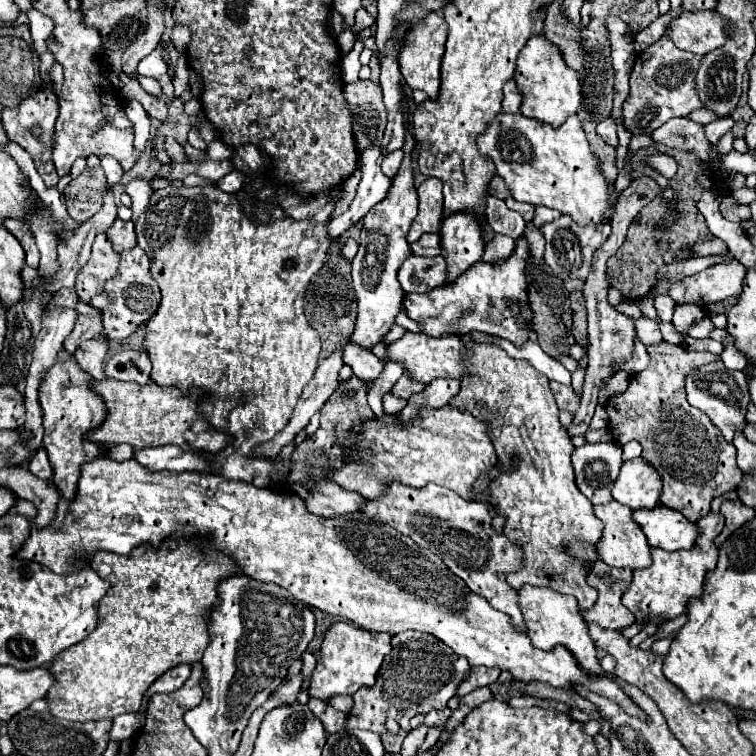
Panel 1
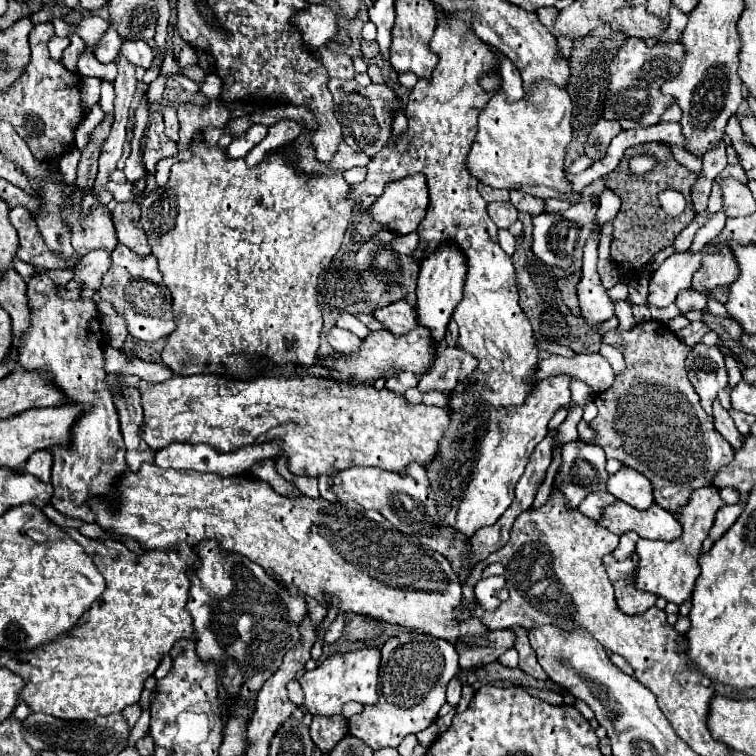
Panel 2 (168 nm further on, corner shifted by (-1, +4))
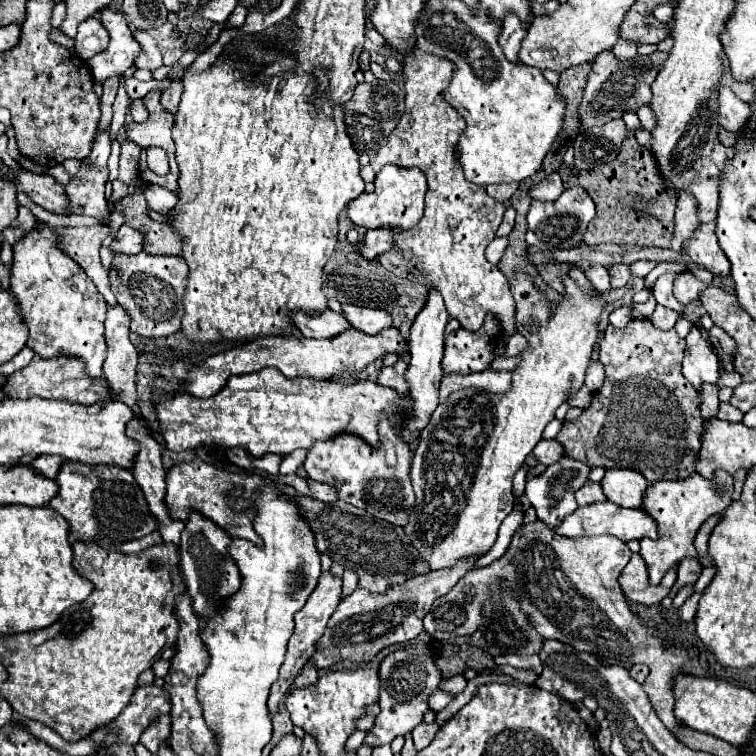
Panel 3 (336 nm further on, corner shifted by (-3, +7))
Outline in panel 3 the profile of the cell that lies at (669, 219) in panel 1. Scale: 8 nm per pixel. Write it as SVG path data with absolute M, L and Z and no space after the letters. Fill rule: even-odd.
M633 136L625 138L619 156L613 162L601 168L581 170L577 174L577 182L593 198L597 208L593 222L583 234L585 244L597 246L603 242L611 242L611 244L669 248L669 242L673 238L673 214L675 214L677 198L673 198L669 190L665 190L665 182L661 182L661 176L657 174L657 166L653 166L653 156L645 146L637 144ZM633 198L653 198L653 214L657 212L659 218L653 218L653 222L649 222L647 218L637 218L637 214L629 210L629 202L633 202Z

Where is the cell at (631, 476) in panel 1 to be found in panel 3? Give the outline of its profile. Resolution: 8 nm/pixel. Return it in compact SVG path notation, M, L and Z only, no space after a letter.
M611 468L601 478L601 488L607 500L623 508L639 508L647 484L649 482L645 480L645 476L637 474L635 470Z

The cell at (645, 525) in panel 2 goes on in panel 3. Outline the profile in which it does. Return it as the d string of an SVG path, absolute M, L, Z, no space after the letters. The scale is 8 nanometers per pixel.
M605 500L599 504L589 504L589 506L581 506L577 508L573 514L565 516L563 522L559 522L555 526L557 534L563 534L567 538L579 538L579 536L597 536L597 534L609 534L619 538L621 542L629 542L629 540L639 540L639 538L657 538L657 524L653 522L653 518L649 518L649 514L645 514L643 510L629 510L629 508L621 508L615 506L613 502Z

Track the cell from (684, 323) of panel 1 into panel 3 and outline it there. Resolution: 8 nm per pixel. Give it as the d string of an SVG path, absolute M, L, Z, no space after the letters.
M685 270L685 272L677 274L675 284L673 284L673 294L685 306L685 304L693 302L705 288L707 288L705 282L701 282L697 276L693 276L689 270Z

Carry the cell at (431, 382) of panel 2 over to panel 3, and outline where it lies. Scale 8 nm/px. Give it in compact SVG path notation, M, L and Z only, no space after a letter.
M493 314L485 316L483 326L477 332L459 328L445 338L443 370L445 374L471 374L487 370L495 358L495 342L501 336L499 320Z

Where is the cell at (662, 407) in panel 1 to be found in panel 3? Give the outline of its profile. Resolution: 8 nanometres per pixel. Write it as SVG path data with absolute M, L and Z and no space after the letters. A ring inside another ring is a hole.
M633 318L625 328L613 328L609 326L605 330L605 336L599 344L599 362L605 366L605 384L601 390L593 394L591 406L583 410L583 414L573 422L563 422L561 432L555 436L555 440L563 446L563 454L585 462L589 468L601 466L601 468L629 468L643 474L649 482L657 480L677 480L687 478L693 474L693 462L697 458L697 450L701 448L701 412L697 410L697 390L685 380L681 374L681 360L685 352L685 340L677 336L675 330L661 332L653 328L649 320ZM649 380L651 386L645 386L643 382ZM641 384L641 390L637 394L637 388ZM637 396L641 396L641 406L647 404L647 410L639 410L637 414ZM645 396L645 398L643 398ZM651 400L651 402L643 402Z

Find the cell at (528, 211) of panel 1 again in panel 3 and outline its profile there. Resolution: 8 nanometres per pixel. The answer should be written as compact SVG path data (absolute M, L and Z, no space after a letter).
M553 172L553 174L545 176L539 184L535 184L535 186L529 190L529 194L531 194L531 198L533 198L533 200L553 202L553 200L557 200L557 198L561 196L561 192L563 192L563 190L565 190L565 188L563 188L561 176L559 176L557 172Z

